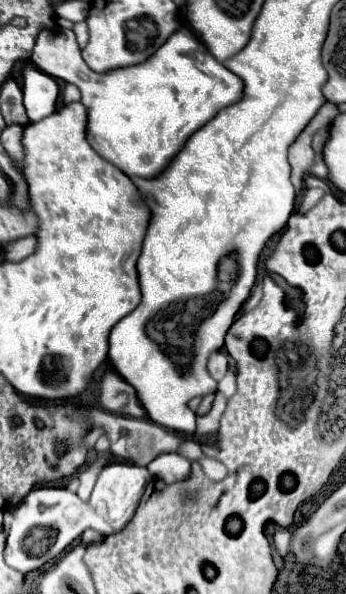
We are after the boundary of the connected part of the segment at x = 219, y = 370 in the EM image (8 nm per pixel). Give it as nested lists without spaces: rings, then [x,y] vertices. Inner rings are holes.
[[[215,351],[211,357],[209,357],[209,373],[213,375],[213,379],[221,381],[223,375],[227,373],[227,357],[221,353],[221,351]]]

